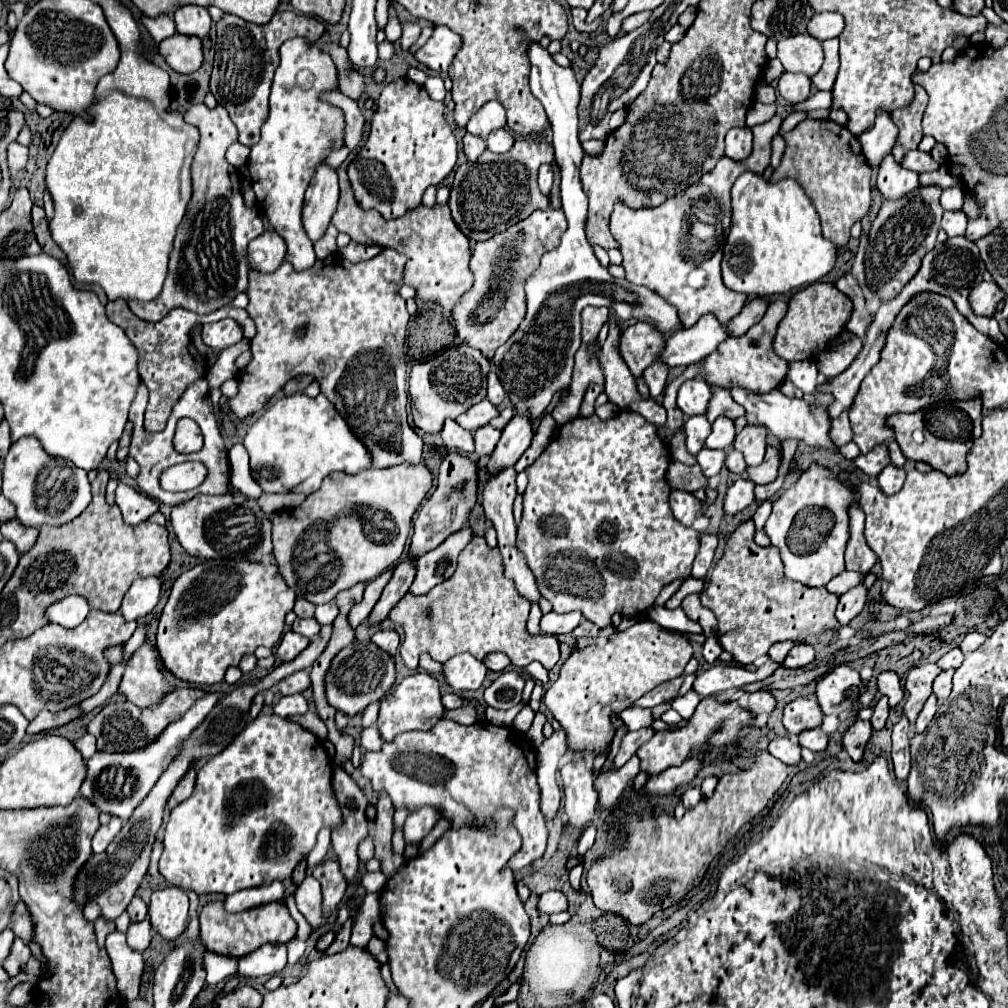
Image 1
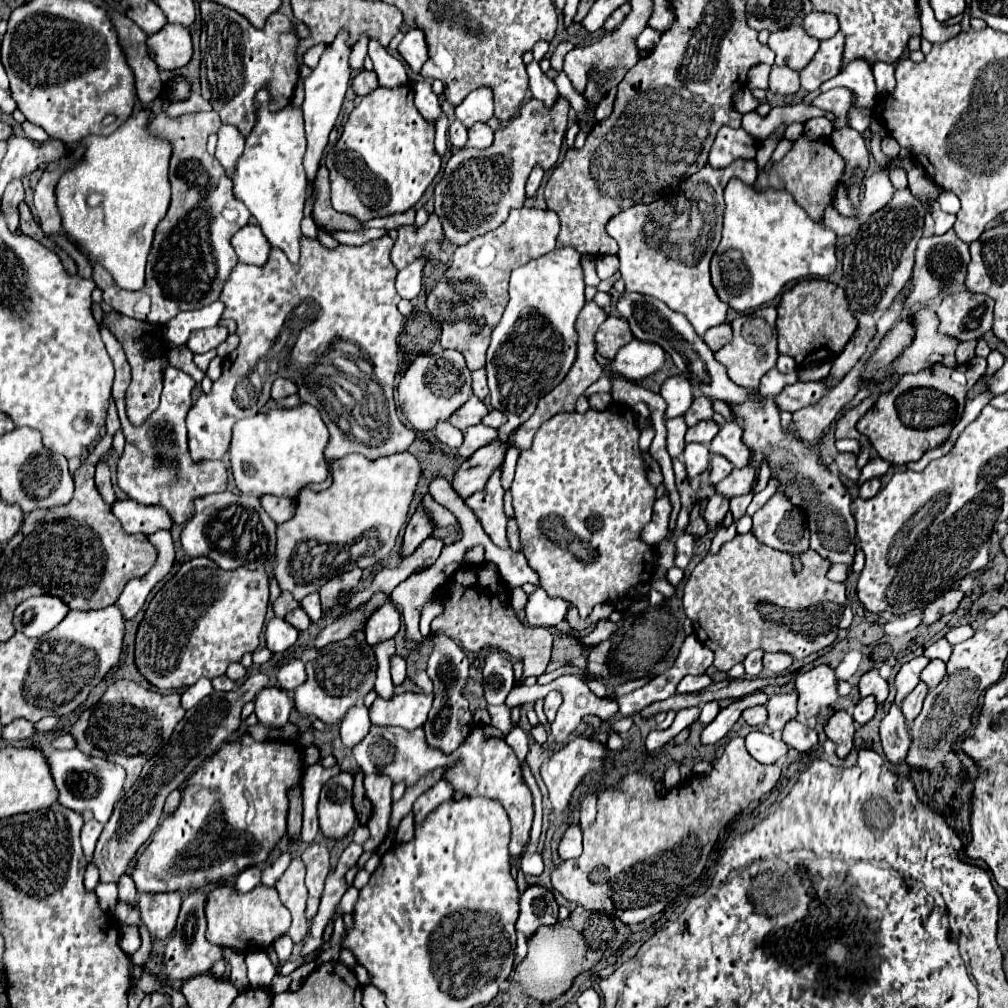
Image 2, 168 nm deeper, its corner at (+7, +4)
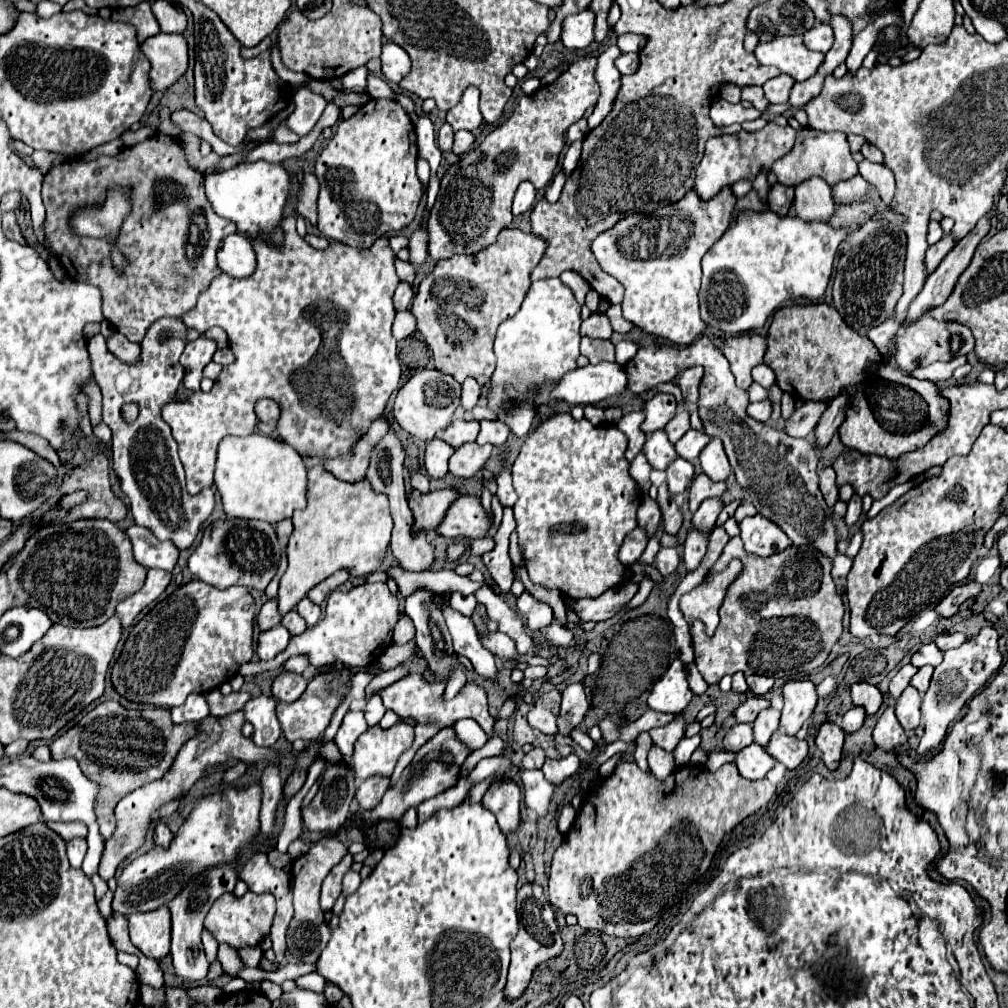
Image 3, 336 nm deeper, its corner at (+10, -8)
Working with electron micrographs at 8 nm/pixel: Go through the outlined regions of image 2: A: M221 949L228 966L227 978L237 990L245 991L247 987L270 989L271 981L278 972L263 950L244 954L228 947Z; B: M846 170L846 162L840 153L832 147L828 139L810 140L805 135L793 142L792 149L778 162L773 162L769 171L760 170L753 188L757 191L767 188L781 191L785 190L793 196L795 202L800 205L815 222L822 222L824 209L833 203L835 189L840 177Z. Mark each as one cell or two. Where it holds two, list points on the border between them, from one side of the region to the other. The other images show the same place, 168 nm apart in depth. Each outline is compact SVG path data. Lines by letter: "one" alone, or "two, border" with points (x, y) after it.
A: two, border (245, 954), (243, 960), (246, 965), (246, 976), (251, 986)
B: one

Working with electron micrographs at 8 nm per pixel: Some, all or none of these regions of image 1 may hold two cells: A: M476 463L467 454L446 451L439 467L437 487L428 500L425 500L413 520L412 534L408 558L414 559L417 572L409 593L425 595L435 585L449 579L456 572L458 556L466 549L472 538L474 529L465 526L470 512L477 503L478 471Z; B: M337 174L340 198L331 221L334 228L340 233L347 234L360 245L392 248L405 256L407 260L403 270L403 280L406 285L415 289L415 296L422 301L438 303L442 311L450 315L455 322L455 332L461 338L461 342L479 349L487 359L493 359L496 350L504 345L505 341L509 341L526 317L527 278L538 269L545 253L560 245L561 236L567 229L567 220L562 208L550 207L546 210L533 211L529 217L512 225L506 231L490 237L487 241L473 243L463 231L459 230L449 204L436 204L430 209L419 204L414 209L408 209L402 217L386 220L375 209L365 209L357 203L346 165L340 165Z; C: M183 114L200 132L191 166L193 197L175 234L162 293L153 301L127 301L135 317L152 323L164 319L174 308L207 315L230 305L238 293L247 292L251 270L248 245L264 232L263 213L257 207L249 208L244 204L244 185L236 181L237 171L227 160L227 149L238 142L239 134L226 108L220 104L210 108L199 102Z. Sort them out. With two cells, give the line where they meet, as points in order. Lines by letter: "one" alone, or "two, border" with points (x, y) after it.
A: two, border (465, 526), (452, 532), (439, 544), (415, 560)
B: two, border (474, 243), (468, 264), (473, 282), (453, 307), (451, 316)
C: one

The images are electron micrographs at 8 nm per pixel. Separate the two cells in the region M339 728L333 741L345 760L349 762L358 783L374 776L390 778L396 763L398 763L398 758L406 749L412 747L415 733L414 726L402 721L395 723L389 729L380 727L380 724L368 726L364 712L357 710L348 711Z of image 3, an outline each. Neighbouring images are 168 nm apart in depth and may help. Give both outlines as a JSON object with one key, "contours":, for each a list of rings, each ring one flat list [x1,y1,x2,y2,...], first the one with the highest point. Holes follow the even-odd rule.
{"contours":[[[357,710,348,711,339,728,333,741,345,760,349,762,351,757,353,757,356,740,369,729,364,712]],[[402,721,389,729,380,727,380,724,369,726,368,731,356,740,353,757,349,761,356,782,361,783,374,776,390,778,398,758,412,747,414,733,414,726]]]}

